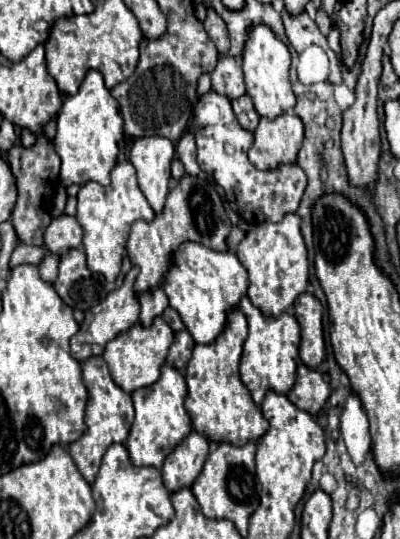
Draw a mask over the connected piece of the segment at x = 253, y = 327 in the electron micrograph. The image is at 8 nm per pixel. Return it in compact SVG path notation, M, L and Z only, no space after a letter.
M243 296L239 308L245 314L247 324L249 324L249 336L243 346L241 368L239 368L241 382L251 392L253 402L259 406L269 390L273 390L277 394L287 394L295 384L297 364L299 364L297 352L299 352L299 340L301 340L299 324L295 322L295 318L291 314L281 314L279 318L263 316L263 312L259 308L255 308L247 296Z

